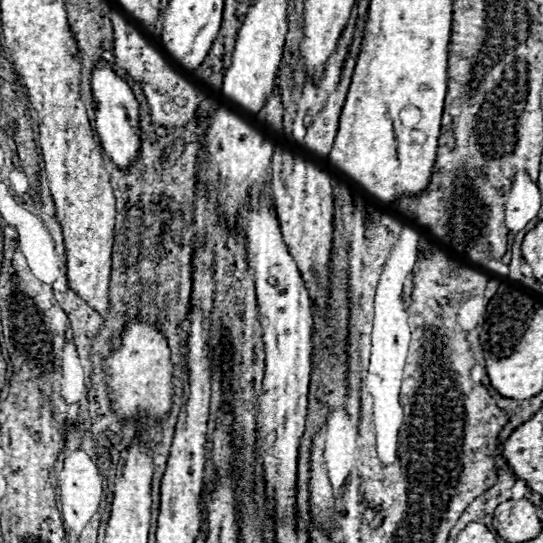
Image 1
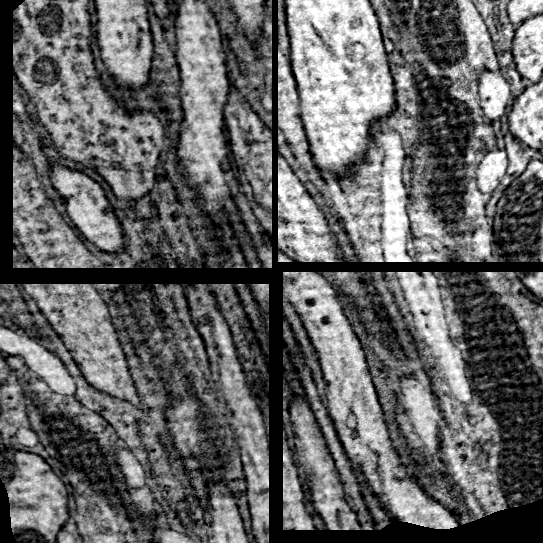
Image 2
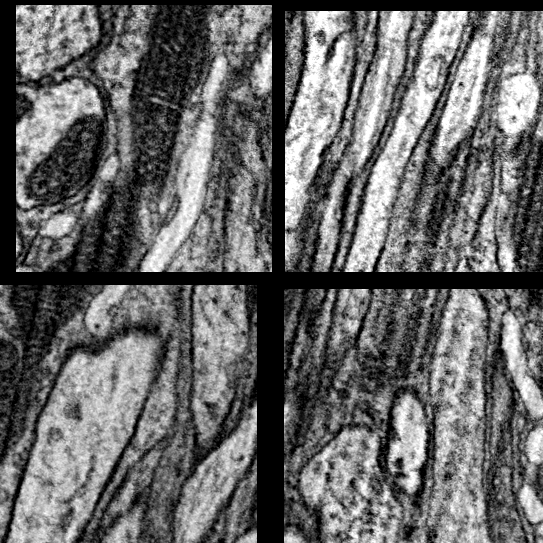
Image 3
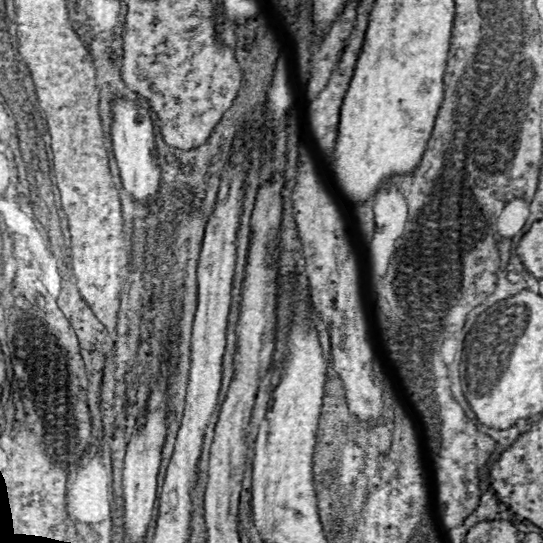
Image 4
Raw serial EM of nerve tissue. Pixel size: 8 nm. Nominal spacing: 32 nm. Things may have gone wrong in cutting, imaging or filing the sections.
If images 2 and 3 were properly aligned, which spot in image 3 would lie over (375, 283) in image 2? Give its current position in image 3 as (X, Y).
(226, 202)

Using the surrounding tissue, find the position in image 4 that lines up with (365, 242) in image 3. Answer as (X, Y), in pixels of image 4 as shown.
(211, 323)

